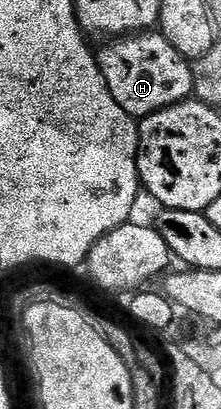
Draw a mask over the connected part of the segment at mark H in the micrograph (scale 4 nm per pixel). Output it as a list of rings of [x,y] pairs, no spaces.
[[[159,30],[142,31],[140,34],[122,35],[116,37],[109,46],[105,46],[96,53],[97,62],[101,66],[103,78],[115,96],[115,104],[123,108],[135,120],[146,118],[149,114],[159,112],[168,106],[180,102],[188,102],[194,97],[194,74],[190,61],[178,52],[173,44],[167,40]]]

